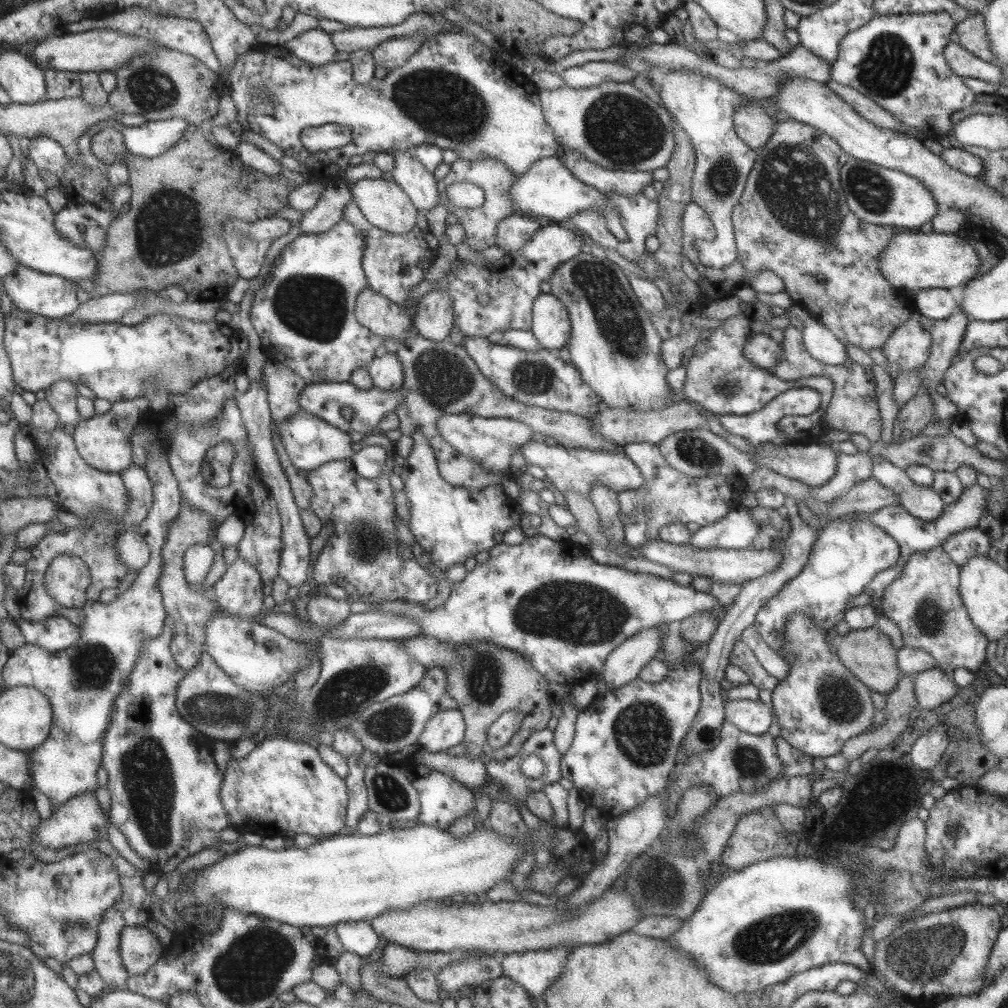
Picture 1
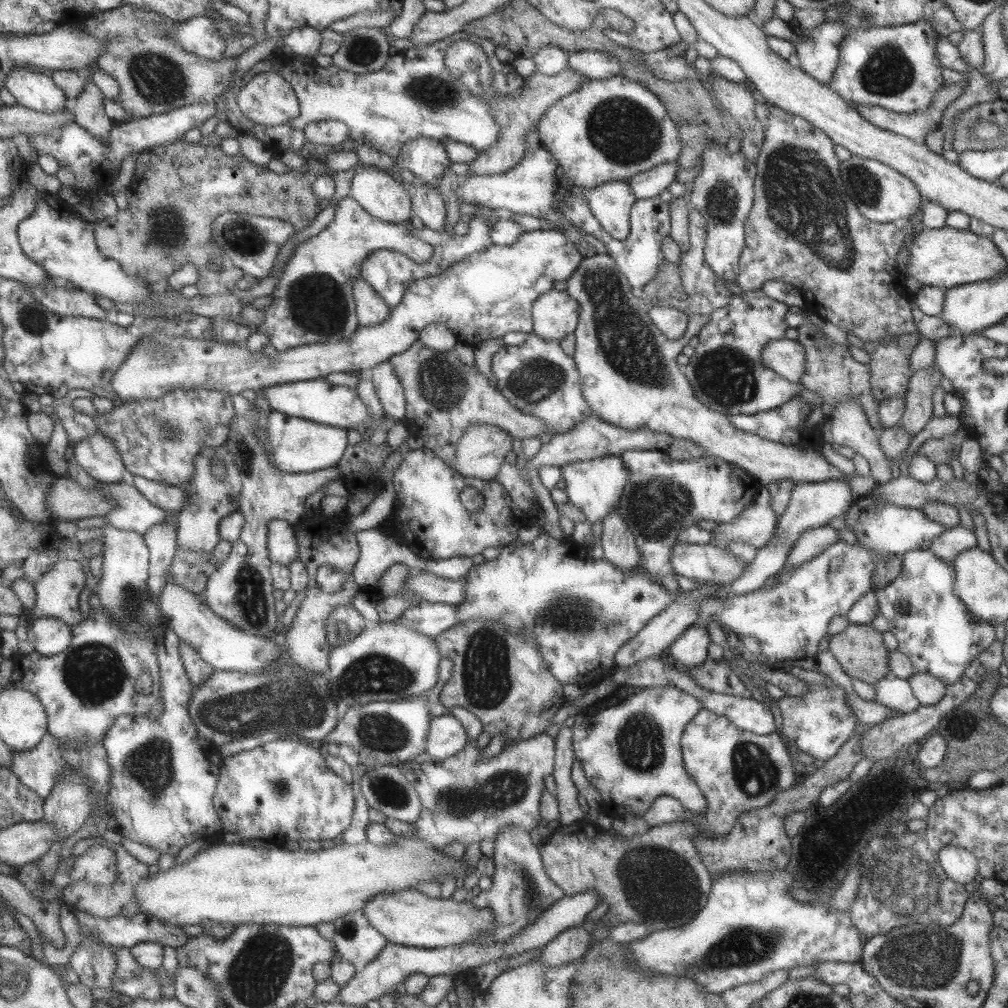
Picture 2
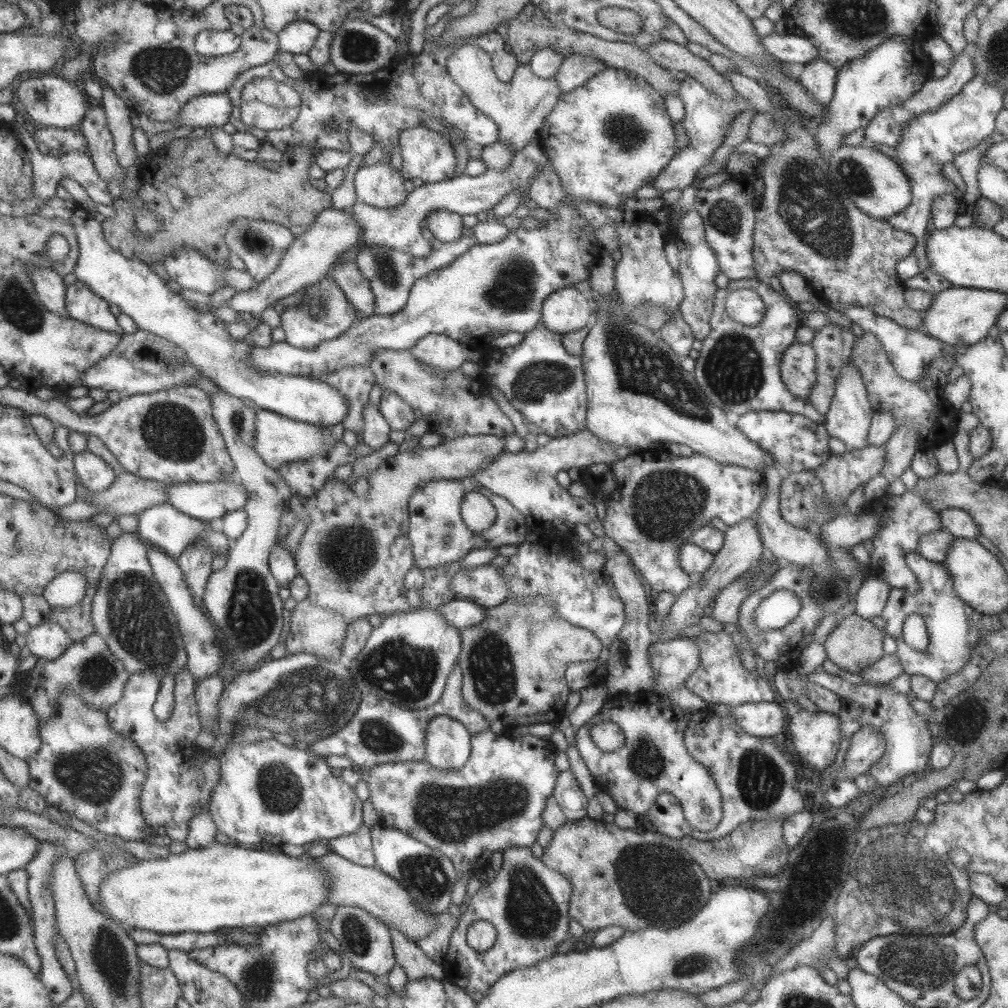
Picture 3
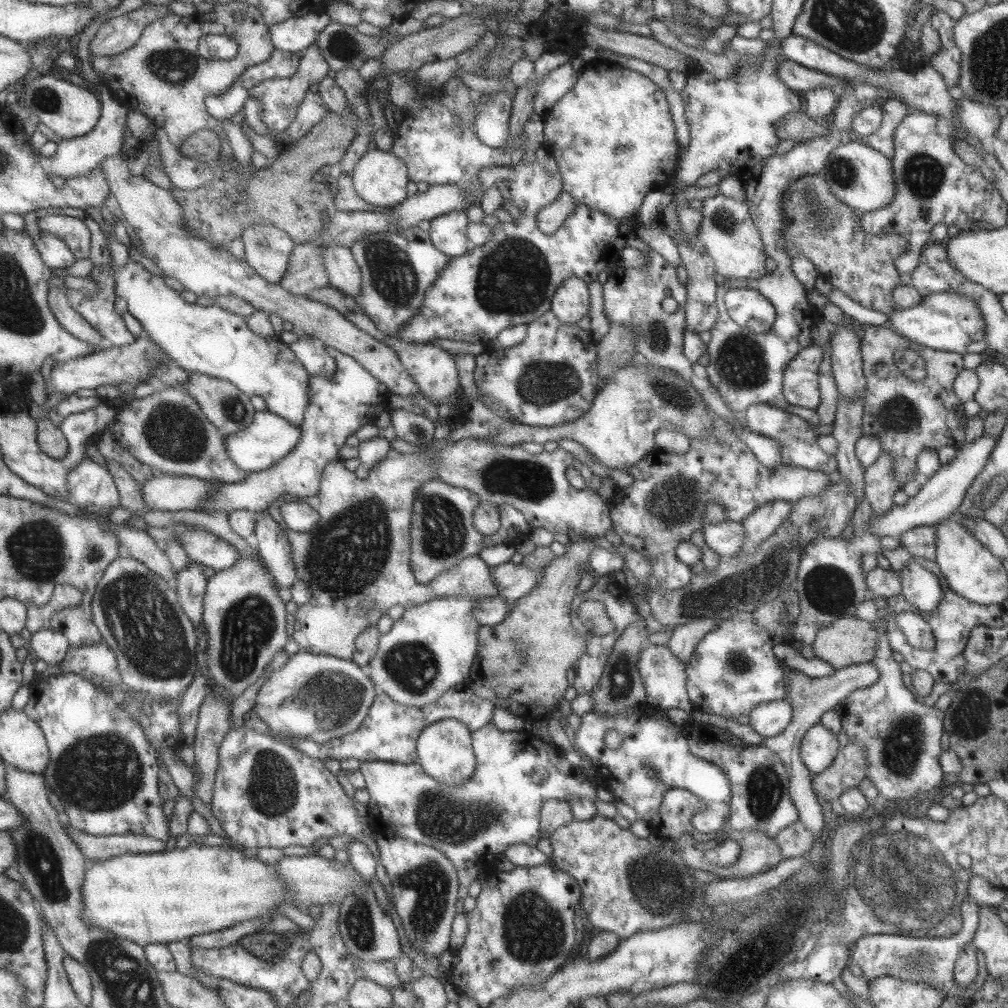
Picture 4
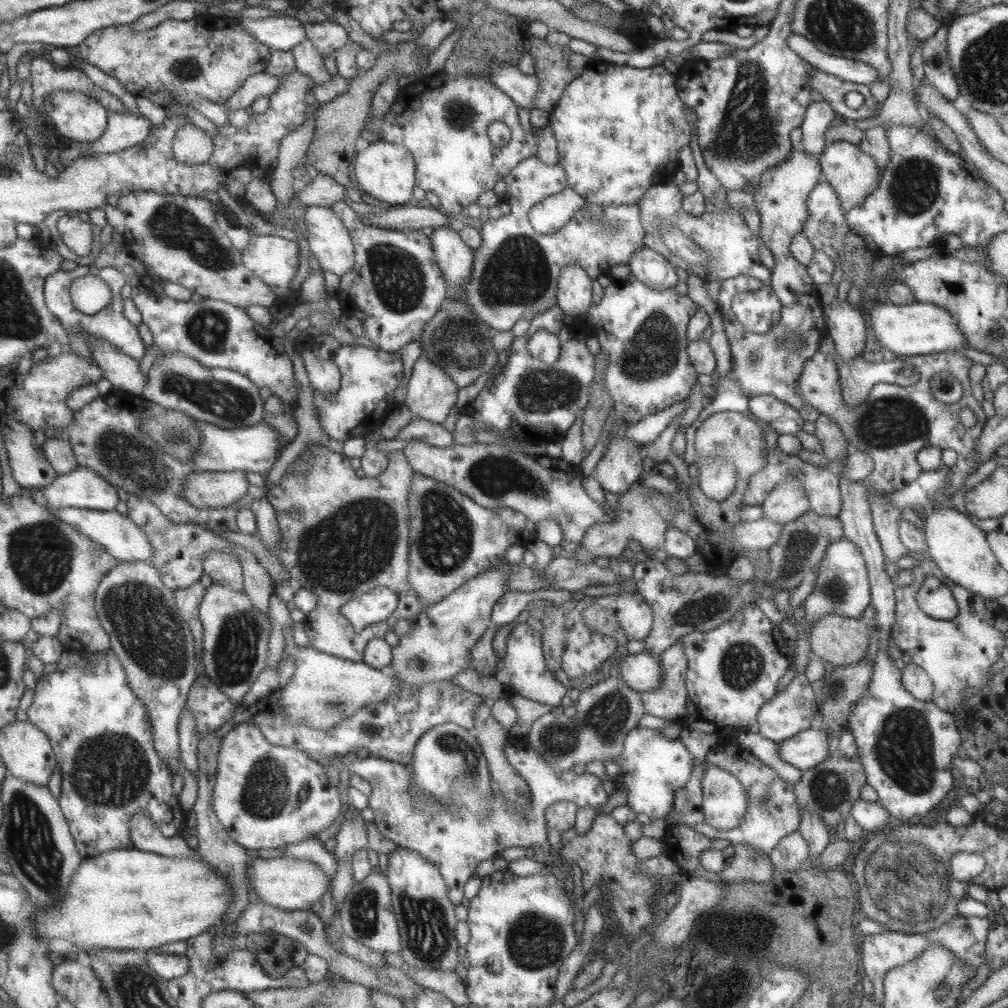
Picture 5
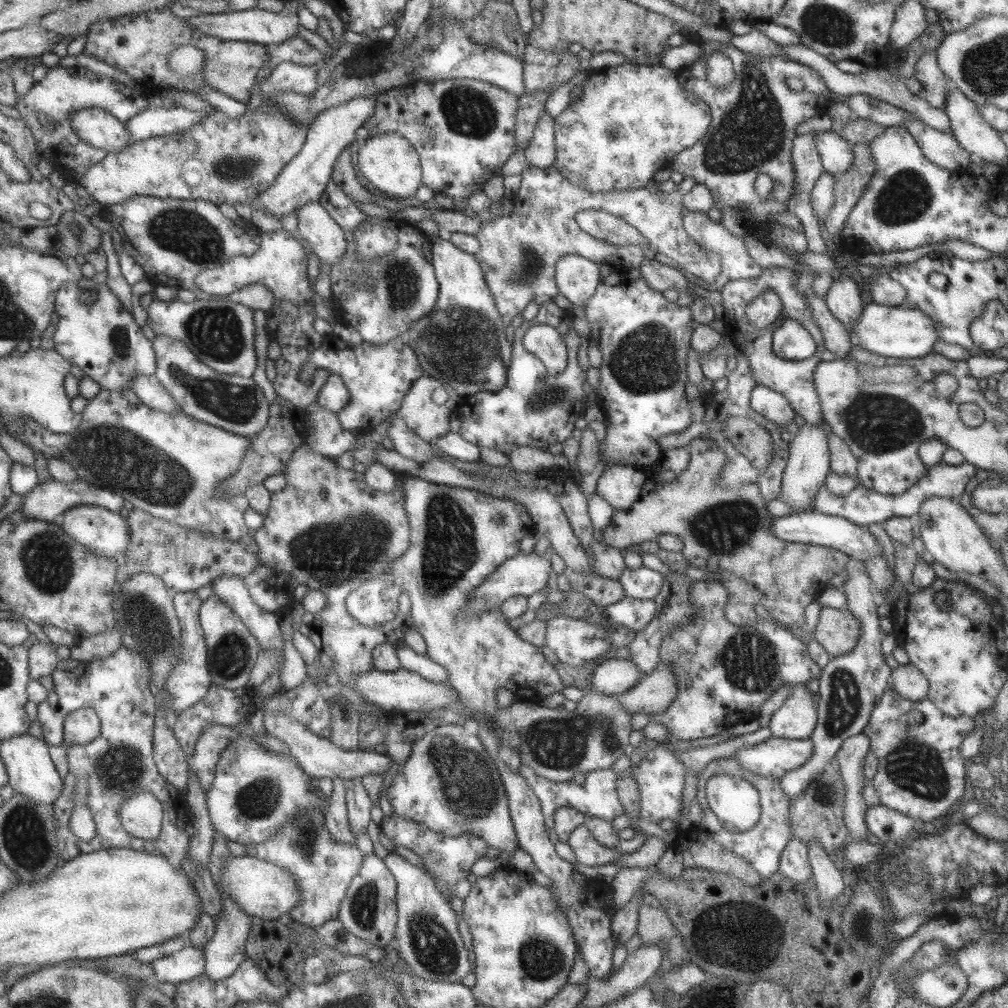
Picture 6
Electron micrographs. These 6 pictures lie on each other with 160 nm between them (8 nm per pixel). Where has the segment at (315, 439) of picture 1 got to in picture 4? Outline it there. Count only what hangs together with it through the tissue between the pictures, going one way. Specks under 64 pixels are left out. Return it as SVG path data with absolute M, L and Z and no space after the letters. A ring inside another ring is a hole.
M265 410L254 412L252 421L241 431L224 437L229 458L247 473L265 470L277 464L282 456L293 450L300 437L297 425Z

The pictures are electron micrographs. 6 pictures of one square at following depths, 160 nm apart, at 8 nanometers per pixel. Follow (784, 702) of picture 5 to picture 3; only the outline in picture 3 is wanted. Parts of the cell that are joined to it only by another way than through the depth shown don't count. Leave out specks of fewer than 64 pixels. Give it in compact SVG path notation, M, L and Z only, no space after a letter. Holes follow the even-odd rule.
M746 702L730 708L730 716L743 732L759 738L779 737L786 721L786 712L776 702Z

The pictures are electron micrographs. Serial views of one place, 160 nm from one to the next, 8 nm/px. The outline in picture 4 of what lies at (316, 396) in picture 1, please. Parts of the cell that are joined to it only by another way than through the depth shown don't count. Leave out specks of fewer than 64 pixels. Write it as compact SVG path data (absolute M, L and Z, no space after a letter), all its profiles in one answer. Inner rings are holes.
M47 208L28 219L28 228L36 239L37 249L43 262L51 269L68 269L77 262L75 253L69 244L56 234L40 232L34 225L38 217L45 214L67 214L85 221L90 232L90 260L93 267L107 267L113 277L115 297L127 303L127 312L137 320L146 335L153 343L157 343L171 360L187 372L201 373L219 380L233 383L242 394L249 397L259 396L265 401L265 409L279 415L288 423L301 424L309 397L308 376L303 365L295 358L294 352L278 337L263 338L251 332L245 325L245 317L227 312L215 305L201 307L185 302L179 293L165 286L160 277L150 274L139 262L128 259L123 268L111 264L107 236L103 235L100 224L93 221L82 208Z

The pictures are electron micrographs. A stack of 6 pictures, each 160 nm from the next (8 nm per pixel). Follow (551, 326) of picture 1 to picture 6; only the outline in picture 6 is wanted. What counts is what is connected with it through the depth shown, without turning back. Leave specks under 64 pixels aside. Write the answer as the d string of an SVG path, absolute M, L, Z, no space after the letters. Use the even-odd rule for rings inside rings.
M575 254L559 258L555 266L558 293L563 295L572 307L584 307L600 284L599 267L599 264Z

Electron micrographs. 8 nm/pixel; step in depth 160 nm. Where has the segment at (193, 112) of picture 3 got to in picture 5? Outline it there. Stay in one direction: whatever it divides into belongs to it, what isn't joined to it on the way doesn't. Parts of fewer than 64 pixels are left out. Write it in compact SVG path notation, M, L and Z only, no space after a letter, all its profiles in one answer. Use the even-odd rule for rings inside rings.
M264 72L248 76L243 84L224 100L223 105L226 110L244 109L250 106L255 98L268 97L278 87L281 79L282 74L269 76Z

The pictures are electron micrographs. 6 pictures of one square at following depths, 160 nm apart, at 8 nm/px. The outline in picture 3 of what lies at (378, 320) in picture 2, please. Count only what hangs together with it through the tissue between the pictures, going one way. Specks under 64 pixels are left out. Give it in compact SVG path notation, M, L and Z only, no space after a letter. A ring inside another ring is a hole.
M355 262L339 263L330 269L331 280L361 317L373 315L373 294L368 281L361 276Z

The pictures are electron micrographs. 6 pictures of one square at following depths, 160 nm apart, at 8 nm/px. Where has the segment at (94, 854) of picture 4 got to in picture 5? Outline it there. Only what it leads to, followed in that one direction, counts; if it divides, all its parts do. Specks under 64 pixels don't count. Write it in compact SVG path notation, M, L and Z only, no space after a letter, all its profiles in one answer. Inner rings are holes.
M137 813L131 817L129 833L130 840L133 841L130 846L131 849L154 852L172 859L199 855L195 848L187 846L183 838L184 833L169 838L163 836L155 823L145 813Z

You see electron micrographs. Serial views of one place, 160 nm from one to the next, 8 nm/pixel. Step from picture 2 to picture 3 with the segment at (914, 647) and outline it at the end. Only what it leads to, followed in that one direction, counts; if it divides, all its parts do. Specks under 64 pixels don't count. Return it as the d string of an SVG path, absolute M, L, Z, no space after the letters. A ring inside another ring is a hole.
M915 551L906 552L904 559L911 572L914 572L918 589L914 593L889 589L885 606L880 614L885 623L883 633L889 634L897 641L896 654L905 673L925 676L938 683L956 674L965 666L966 660L984 632L991 632L1002 626L997 615L979 614L956 595L952 587L951 575L948 574L947 567L943 563L931 562ZM909 614L919 614L926 626L928 644L924 651L909 647L901 638L901 625Z

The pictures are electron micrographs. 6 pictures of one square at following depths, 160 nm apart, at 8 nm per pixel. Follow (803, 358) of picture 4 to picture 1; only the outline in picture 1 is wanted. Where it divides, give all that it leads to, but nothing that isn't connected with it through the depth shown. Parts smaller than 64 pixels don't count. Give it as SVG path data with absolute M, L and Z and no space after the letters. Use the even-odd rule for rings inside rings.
M755 334L745 339L742 344L742 355L755 366L769 369L781 358L780 343L765 334Z

